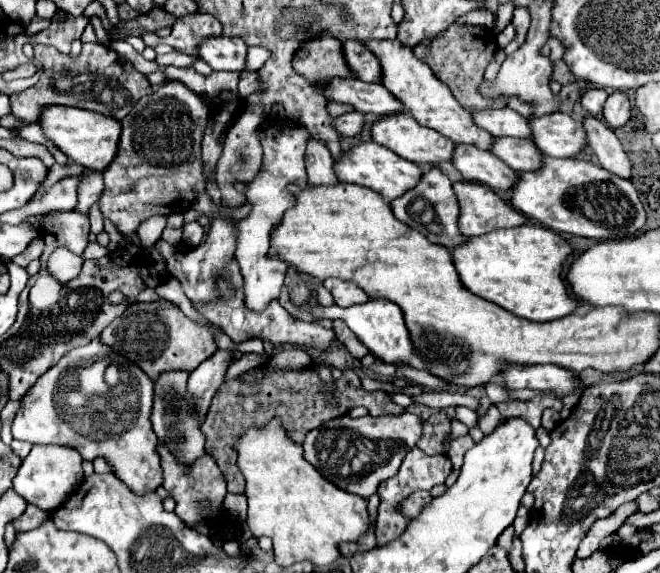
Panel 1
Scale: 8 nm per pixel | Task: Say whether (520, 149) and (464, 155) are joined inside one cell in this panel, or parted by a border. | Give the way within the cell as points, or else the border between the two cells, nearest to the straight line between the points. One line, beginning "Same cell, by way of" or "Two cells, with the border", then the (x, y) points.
Two cells, with the border (491, 151), (519, 174)

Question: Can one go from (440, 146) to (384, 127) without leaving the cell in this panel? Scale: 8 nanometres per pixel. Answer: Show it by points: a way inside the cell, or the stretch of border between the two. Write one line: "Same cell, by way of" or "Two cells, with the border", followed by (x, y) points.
Same cell, by way of (392, 131)

